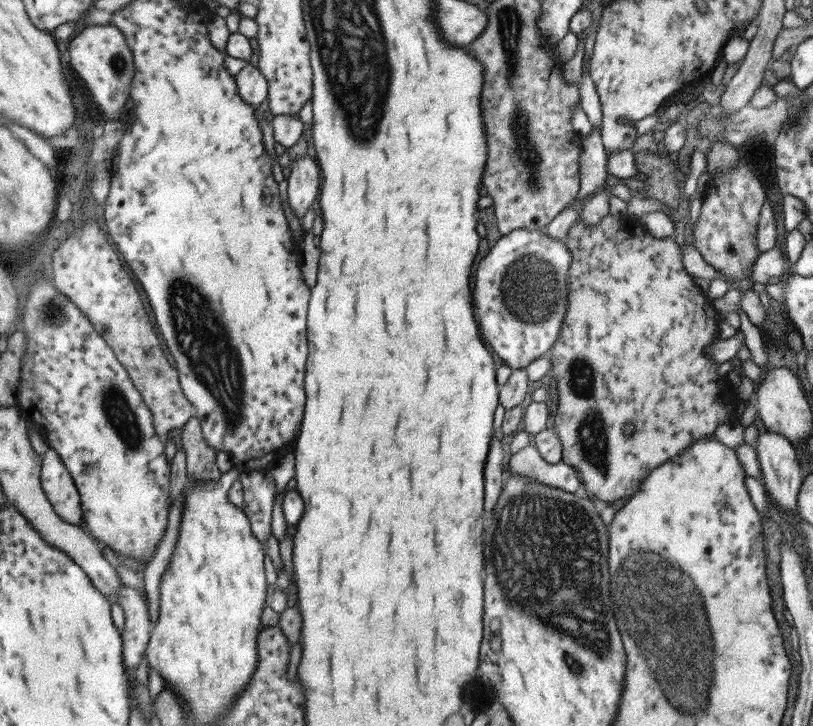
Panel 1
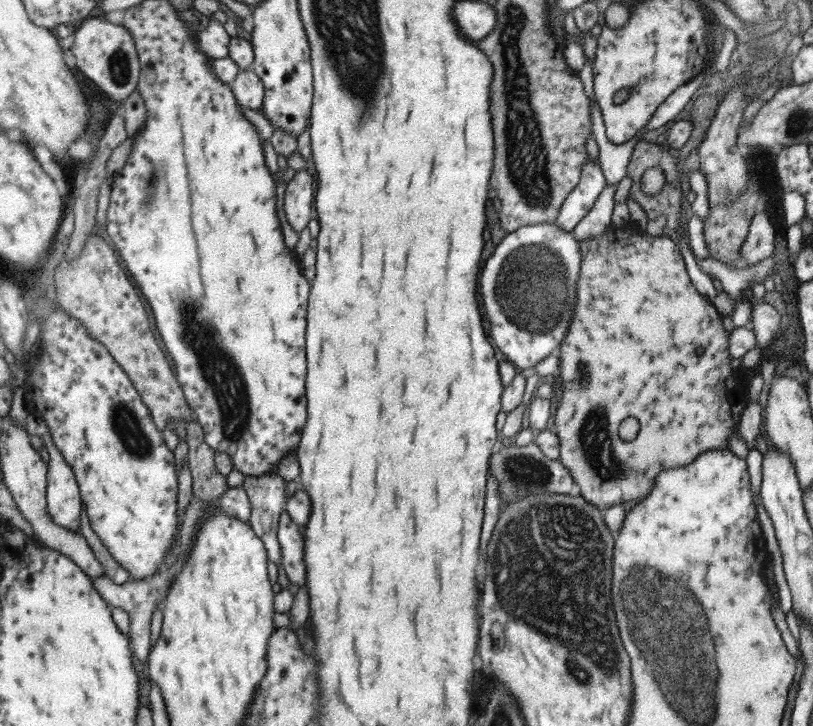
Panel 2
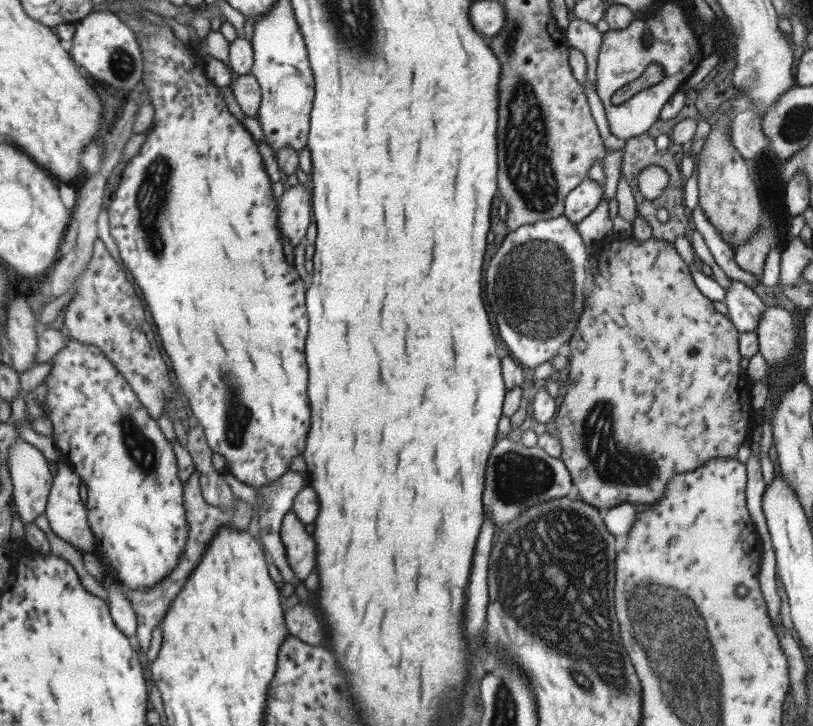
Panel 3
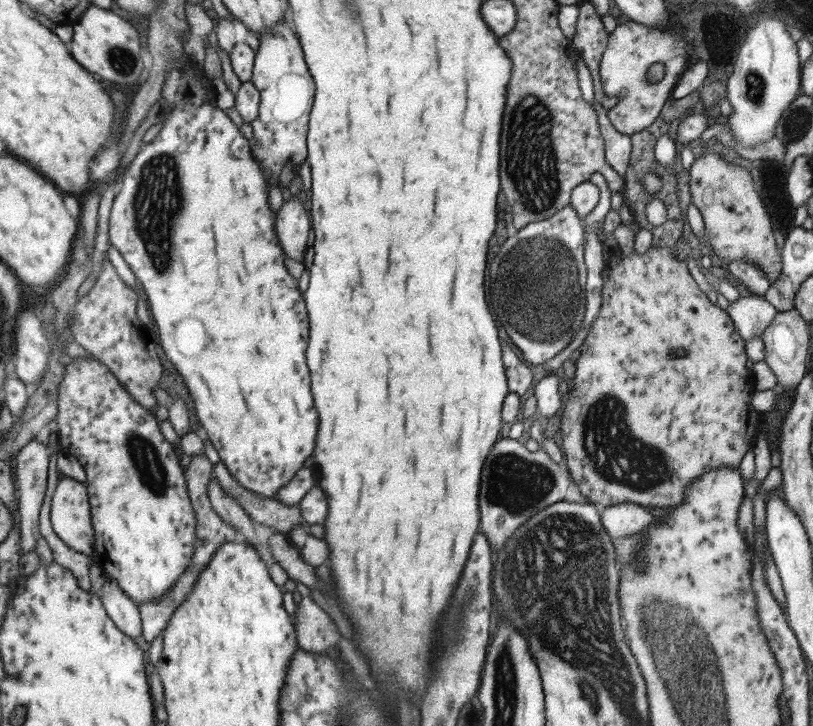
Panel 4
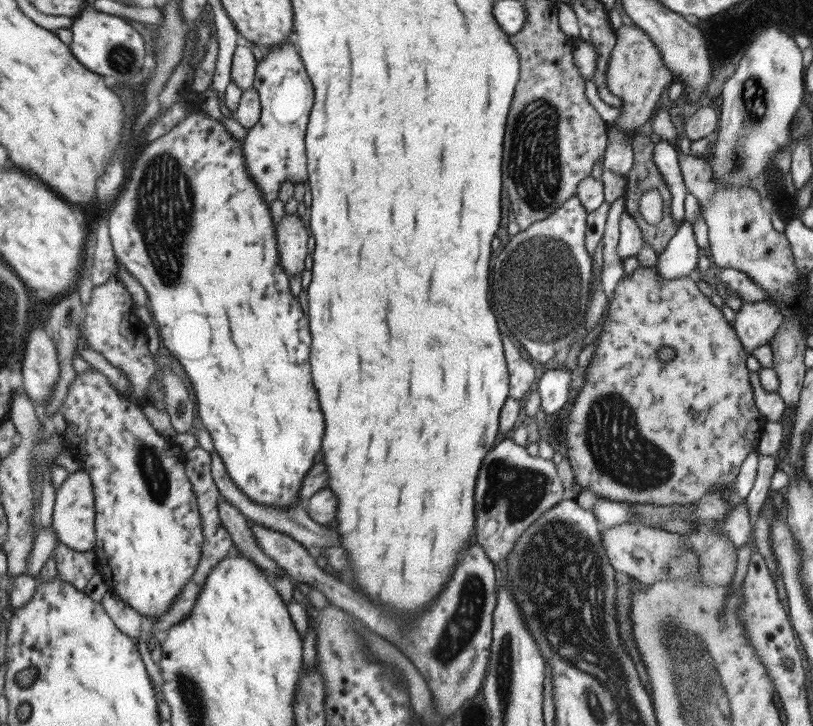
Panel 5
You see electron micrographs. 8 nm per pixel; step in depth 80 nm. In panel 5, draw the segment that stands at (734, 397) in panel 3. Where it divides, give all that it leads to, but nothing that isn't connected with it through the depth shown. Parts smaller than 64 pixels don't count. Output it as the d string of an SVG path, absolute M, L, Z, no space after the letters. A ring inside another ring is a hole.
M639 265L637 270L633 270L631 276L622 276L614 288L613 298L608 300L607 312L605 312L605 317L602 317L603 324L601 323L601 330L596 336L594 351L586 364L585 383L576 394L574 404L566 418L564 430L566 454L573 482L579 484L582 490L593 492L598 498L624 503L655 504L656 506L691 504L691 502L699 500L707 491L733 482L743 459L757 449L756 440L764 419L753 402L752 388L748 380L749 372L745 361L747 354L739 342L736 332L727 323L720 310L715 308L708 298L697 289L691 276L681 276L675 280L661 280L659 276L655 275L657 275L655 266L643 268ZM663 346L675 350L675 357L668 362L661 362L657 358L657 350Z

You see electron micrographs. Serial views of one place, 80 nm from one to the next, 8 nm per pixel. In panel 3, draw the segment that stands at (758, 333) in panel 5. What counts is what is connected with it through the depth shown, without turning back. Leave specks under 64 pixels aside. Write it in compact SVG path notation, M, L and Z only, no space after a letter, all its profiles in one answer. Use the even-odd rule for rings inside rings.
M732 280L724 291L725 298L722 303L726 305L731 324L737 332L754 332L759 317L768 310L763 302L739 280Z

